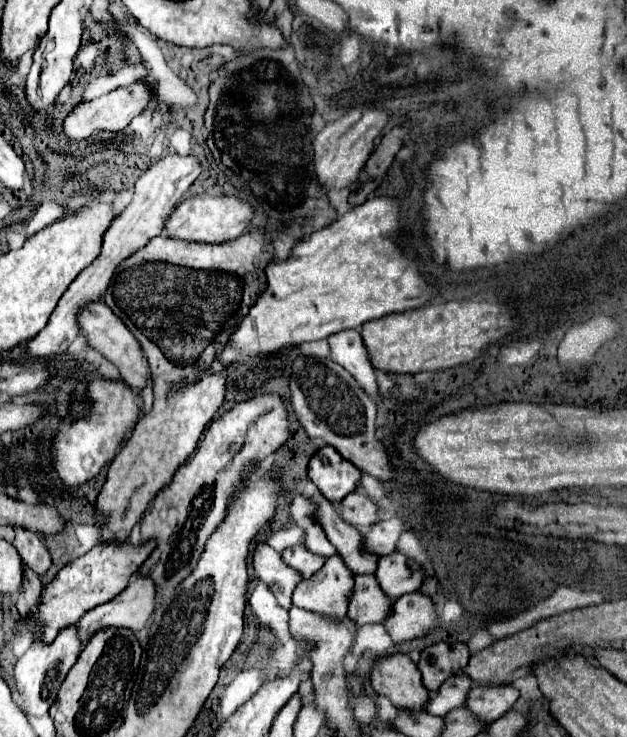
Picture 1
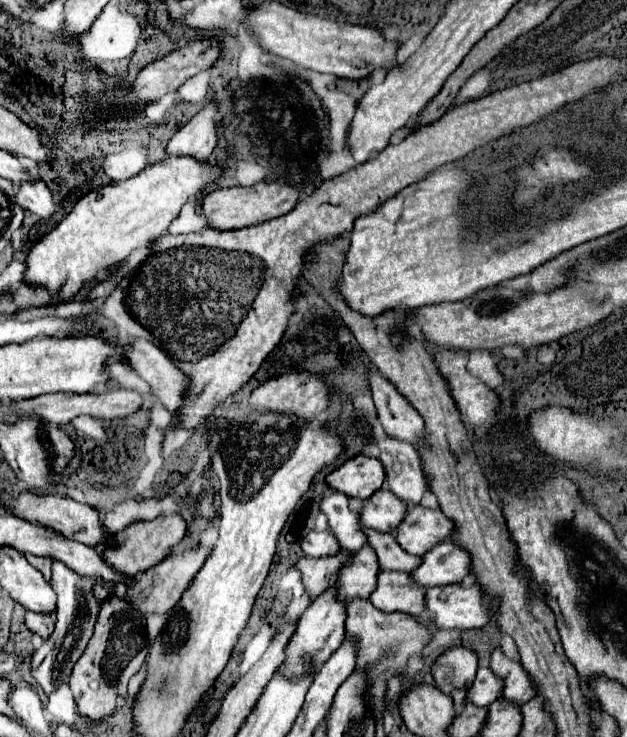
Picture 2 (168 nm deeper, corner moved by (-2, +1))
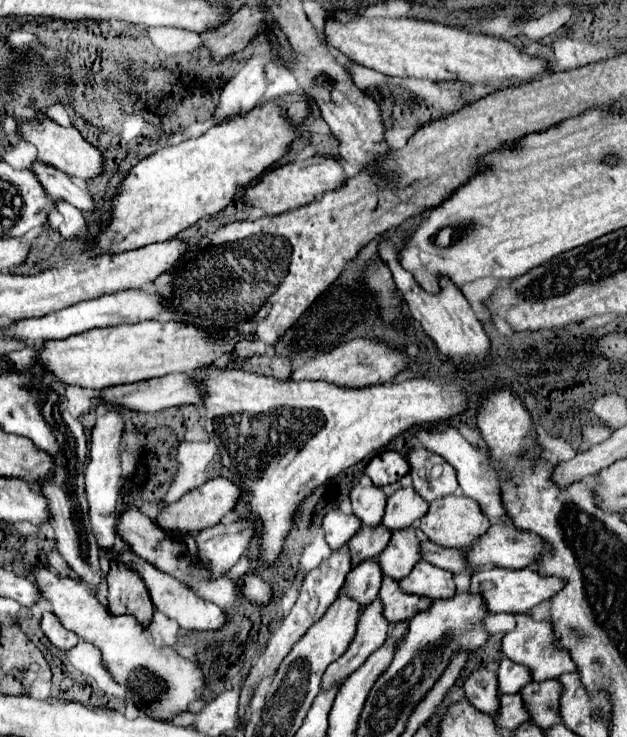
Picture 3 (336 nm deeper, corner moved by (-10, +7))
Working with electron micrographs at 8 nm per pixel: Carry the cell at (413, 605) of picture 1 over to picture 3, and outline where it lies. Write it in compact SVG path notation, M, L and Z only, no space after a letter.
M492 568L492 570L476 570L472 572L472 582L468 592L470 594L480 594L486 610L488 612L512 612L512 614L522 614L528 608L548 600L552 592L560 588L560 580L540 580L532 568L522 568L522 570L502 570L502 568Z

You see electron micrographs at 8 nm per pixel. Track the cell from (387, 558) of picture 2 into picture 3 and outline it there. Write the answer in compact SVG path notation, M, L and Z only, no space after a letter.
M418 532L418 538L420 538L420 558L422 560L428 560L430 564L438 566L438 568L444 568L444 570L450 570L450 572L462 572L468 568L468 564L464 564L464 550L456 550L456 548L440 548L432 542L428 542L424 536L420 536Z

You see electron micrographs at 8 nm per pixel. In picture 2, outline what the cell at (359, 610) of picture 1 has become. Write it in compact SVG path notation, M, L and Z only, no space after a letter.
M380 572L378 588L370 594L370 602L382 612L424 614L424 586L416 586L406 572Z

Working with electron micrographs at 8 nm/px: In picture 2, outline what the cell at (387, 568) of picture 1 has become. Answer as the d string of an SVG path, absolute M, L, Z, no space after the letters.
M442 542L432 548L426 556L422 556L420 568L410 572L410 576L420 586L448 586L464 580L472 574L470 556L462 546L454 542Z

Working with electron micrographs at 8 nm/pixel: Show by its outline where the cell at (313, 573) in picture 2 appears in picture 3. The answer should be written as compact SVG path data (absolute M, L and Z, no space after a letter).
M362 526L360 532L356 532L356 536L352 536L352 540L348 542L352 568L368 558L376 558L384 550L388 540L390 540L390 532L384 526L376 526L376 528Z

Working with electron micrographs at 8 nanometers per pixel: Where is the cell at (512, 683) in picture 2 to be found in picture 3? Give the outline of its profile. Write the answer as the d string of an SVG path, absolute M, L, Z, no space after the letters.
M518 614L516 628L502 638L502 654L506 658L514 660L516 664L526 666L532 672L532 682L554 680L566 672L576 670L574 668L576 664L572 664L572 660L568 660L568 652L564 652L564 648L560 648L558 640L556 640L556 636L552 636L552 626L548 624L548 620L536 622L536 620L528 618L526 614Z

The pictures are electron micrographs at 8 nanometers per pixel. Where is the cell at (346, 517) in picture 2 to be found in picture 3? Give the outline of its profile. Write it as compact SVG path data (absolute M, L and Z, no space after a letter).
M356 486L350 490L350 500L352 500L352 512L354 516L364 524L374 528L376 524L382 522L384 514L384 504L386 504L386 494L378 486Z

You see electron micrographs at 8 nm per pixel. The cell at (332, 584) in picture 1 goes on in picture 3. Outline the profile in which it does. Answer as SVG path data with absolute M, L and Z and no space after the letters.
M412 528L392 532L388 546L376 558L382 570L382 576L394 578L394 580L400 580L400 576L406 576L412 570L412 564L420 560L418 546L420 542L416 540Z

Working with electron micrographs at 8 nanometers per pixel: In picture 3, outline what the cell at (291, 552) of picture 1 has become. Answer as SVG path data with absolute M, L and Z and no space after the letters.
M340 510L328 512L322 524L324 538L332 550L338 550L340 546L344 546L360 530L360 526L362 524L356 520L356 516L342 514Z

